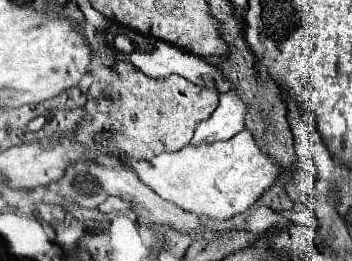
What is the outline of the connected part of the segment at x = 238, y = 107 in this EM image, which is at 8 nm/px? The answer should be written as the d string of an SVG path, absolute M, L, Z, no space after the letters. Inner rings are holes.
M229 91L221 95L221 103L215 109L215 113L197 125L193 143L199 141L221 141L231 139L239 131L245 129L245 117L247 117L247 105L241 99L237 91Z

